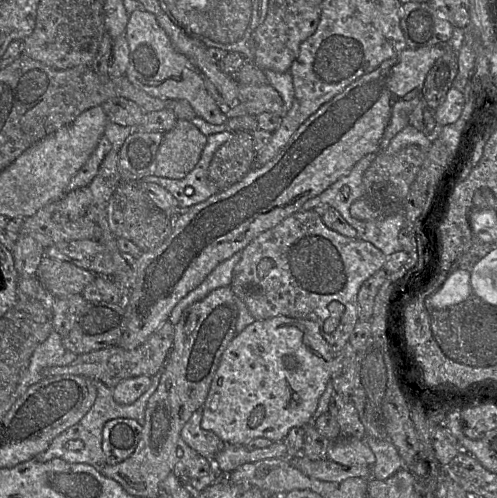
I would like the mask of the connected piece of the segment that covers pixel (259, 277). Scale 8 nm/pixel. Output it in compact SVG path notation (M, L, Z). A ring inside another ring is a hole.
M299 211L262 232L241 251L230 287L255 321L287 316L317 323L335 355L349 341L359 320L357 296L360 287L383 268L386 258L371 243L329 229L316 212ZM333 301L341 303L344 312L336 330L325 333L323 324L330 316L328 305Z

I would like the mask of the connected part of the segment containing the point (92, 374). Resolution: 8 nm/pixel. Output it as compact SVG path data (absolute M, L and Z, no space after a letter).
M166 321L143 344L135 349L126 350L119 346L111 346L78 355L69 365L44 368L42 370L42 377L45 379L60 375L81 375L100 381L112 389L114 389L120 381L127 378L137 376L152 377L166 363L168 353L173 344L174 330L174 324Z

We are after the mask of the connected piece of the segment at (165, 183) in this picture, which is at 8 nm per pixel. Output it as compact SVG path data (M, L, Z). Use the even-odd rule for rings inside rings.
M230 131L207 136L207 144L202 151L200 160L183 179L177 180L151 175L127 183L136 185L142 182L156 183L176 198L181 210L187 210L221 192L209 179L209 165L215 151L227 142L231 136L232 132Z

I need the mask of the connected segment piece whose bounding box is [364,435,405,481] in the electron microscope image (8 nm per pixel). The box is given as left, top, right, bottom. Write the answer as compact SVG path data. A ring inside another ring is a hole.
M366 435L364 442L375 455L375 463L371 467L371 476L374 479L385 480L405 468L405 463L397 448L390 441L379 440Z

